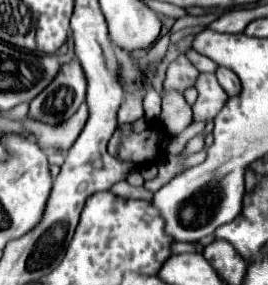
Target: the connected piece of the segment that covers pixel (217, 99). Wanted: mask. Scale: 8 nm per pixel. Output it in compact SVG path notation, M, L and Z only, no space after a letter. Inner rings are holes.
M201 73L195 83L195 89L197 89L199 97L193 105L193 119L195 121L213 119L219 113L219 109L223 107L227 93L223 91L223 87L219 87L213 73Z

